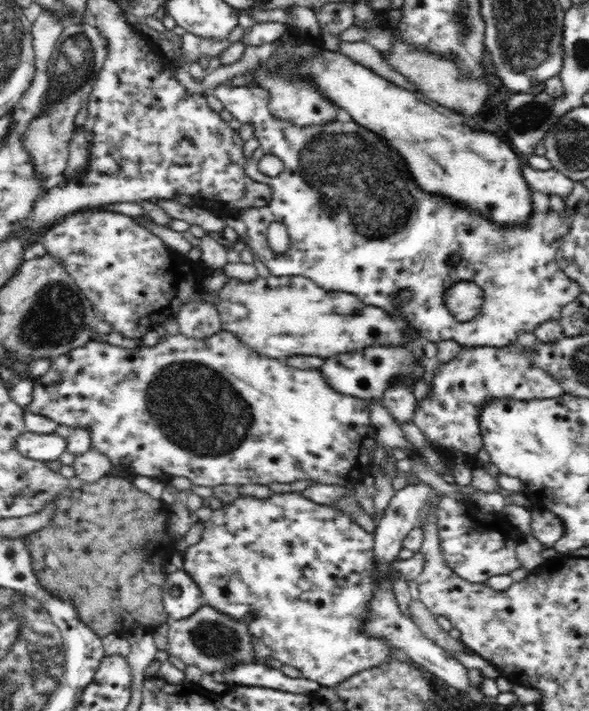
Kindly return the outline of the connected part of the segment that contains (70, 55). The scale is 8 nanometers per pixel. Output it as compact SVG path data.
M91 21L82 23L70 22L64 26L61 35L56 41L52 58L47 62L47 73L51 77L51 85L47 92L48 104L42 114L30 121L30 126L28 126L28 130L24 134L24 140L22 140L24 150L30 155L32 165L34 165L34 173L36 173L36 178L39 178L39 180L45 181L52 176L63 175L66 171L67 161L69 160L70 140L77 128L74 118L76 118L76 114L80 112L80 109L86 106L93 88L93 82L96 80L106 57L107 40L99 33L99 30Z

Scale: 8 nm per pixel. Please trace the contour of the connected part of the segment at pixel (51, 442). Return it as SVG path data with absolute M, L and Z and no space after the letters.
M27 430L16 438L20 453L42 463L58 460L66 452L66 446L66 439L56 433L38 434Z

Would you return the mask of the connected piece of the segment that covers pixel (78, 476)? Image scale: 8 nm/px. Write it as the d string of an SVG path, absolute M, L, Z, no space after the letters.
M92 446L82 454L76 455L74 467L74 484L93 483L107 476L114 463L102 451Z

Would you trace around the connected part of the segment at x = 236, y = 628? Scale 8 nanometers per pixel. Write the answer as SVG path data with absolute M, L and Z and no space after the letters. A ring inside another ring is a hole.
M204 604L195 614L184 620L174 620L167 616L165 628L168 631L171 659L182 667L192 664L202 673L212 675L214 672L224 673L231 666L238 666L242 662L250 664L257 660L248 624L233 620L212 606Z

